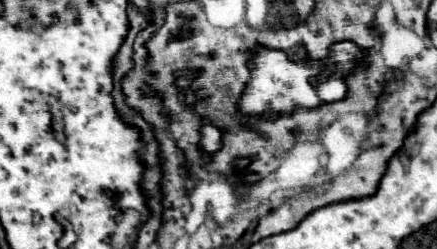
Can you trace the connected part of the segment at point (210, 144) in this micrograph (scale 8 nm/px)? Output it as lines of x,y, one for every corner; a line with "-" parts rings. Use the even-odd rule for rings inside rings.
209,121
203,123
201,133
203,133
203,141
201,141
201,145
203,145
205,151
211,153
211,151
217,151
217,149
221,147
221,141
219,141
219,129
215,129

